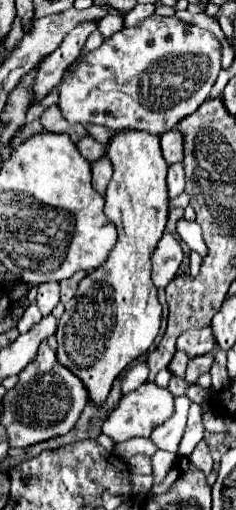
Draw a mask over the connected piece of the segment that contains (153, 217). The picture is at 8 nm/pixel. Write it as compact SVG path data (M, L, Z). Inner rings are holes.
M124 131L110 141L108 157L114 165L114 175L112 181L108 183L104 199L106 199L106 215L116 226L117 242L114 249L110 251L108 259L80 281L76 289L76 297L66 303L66 311L58 321L58 329L56 329L58 361L66 365L76 377L84 379L90 399L94 399L96 405L100 405L106 399L118 373L136 357L146 353L158 335L162 307L158 303L156 287L150 279L150 271L152 271L150 257L168 221L168 187L166 187L168 165L160 151L160 137L144 131Z

